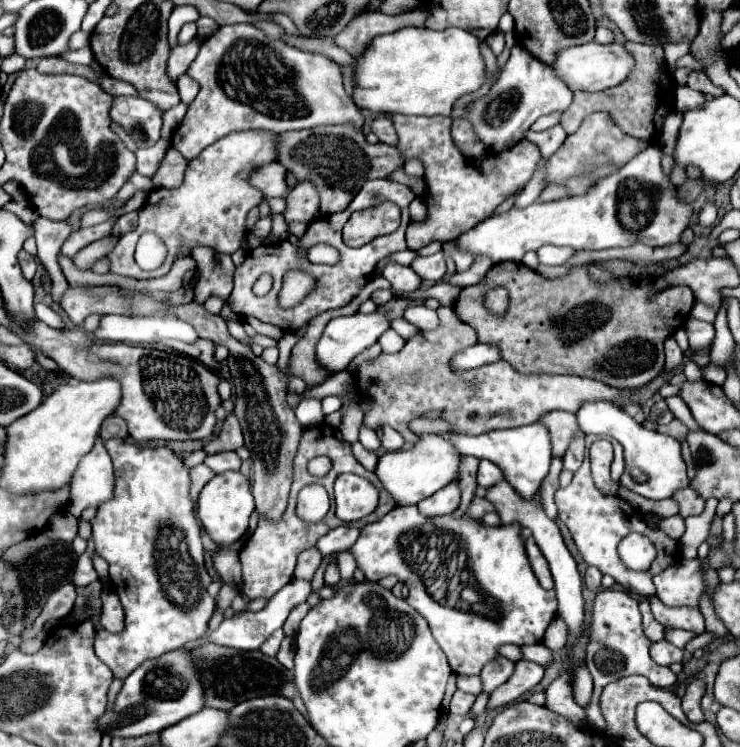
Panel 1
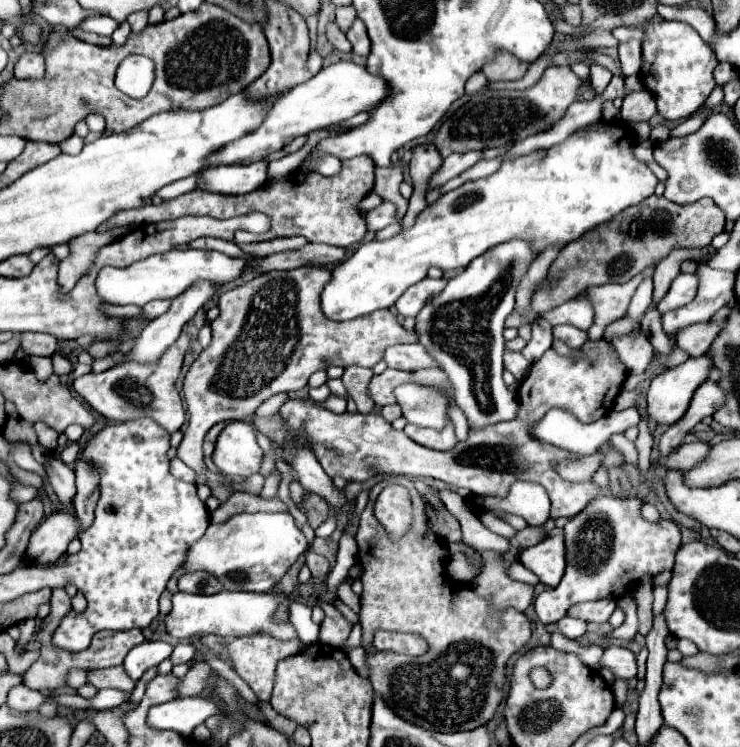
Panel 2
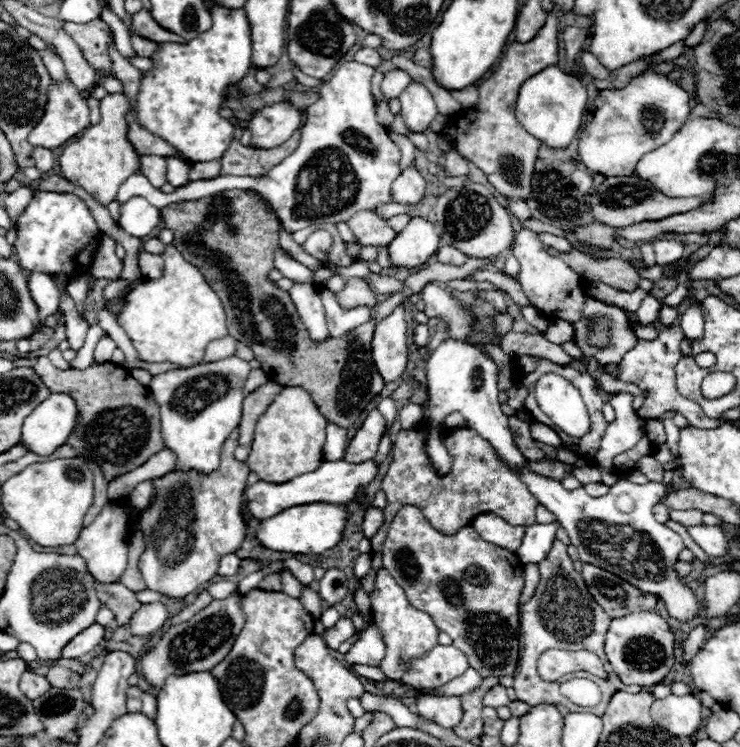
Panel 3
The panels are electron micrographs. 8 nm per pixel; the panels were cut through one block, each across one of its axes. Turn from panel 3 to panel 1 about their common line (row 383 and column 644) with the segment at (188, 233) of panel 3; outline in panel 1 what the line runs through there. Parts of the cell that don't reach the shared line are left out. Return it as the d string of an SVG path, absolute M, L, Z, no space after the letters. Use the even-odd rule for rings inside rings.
M504 262L494 264L478 284L462 288L456 304L458 318L476 330L478 342L496 344L502 360L510 362L520 374L574 374L600 380L608 386L640 388L662 372L664 340L684 326L694 306L694 292L688 286L670 286L650 298L652 284L652 278L634 280L630 290L620 280L600 284L590 278L586 266L574 268L560 280L544 280L524 264ZM516 272L526 272L524 280L518 280L518 300L512 276ZM500 286L510 290L504 316L496 316L484 306L486 292Z

